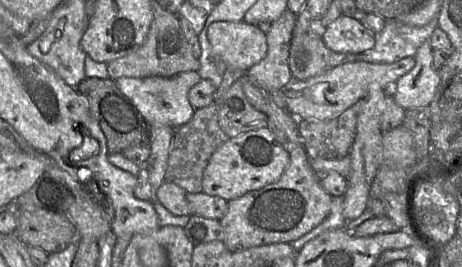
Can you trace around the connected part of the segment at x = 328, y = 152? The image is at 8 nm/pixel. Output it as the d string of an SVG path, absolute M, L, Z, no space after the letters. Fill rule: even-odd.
M360 99L333 119L299 119L299 131L309 158L338 159L348 155L362 106Z

